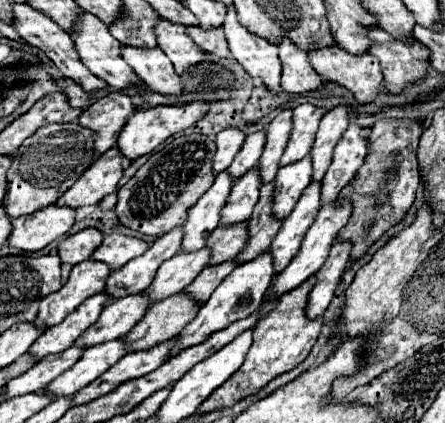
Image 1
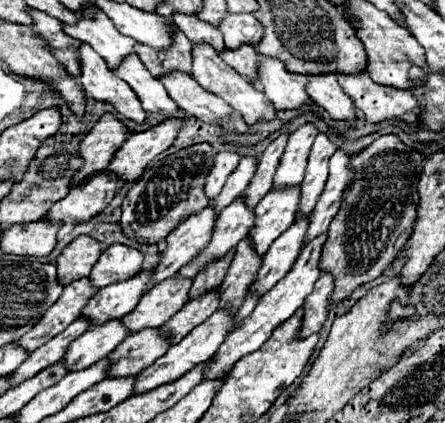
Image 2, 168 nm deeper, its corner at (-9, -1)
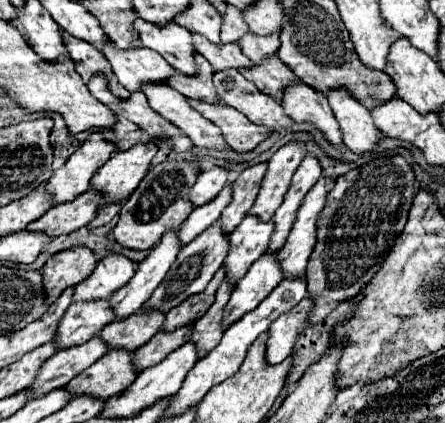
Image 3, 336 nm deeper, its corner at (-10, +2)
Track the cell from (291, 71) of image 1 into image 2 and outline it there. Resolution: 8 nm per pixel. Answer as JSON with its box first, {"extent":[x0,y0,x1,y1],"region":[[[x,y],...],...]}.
{"extent":[307,74,357,120],"region":[[[311,74],[307,76],[307,94],[313,102],[323,106],[331,118],[349,120],[357,118],[357,110],[347,94],[343,94],[337,78],[333,74]]]}

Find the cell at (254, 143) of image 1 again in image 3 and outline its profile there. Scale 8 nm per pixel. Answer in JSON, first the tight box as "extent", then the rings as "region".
{"extent":[178,185,232,247],"region":[[[228,185],[228,187],[224,187],[224,189],[218,193],[218,197],[212,199],[208,205],[202,205],[202,207],[194,209],[194,211],[188,215],[188,219],[184,221],[184,225],[180,225],[180,229],[178,229],[178,241],[180,241],[180,245],[182,245],[182,247],[188,245],[188,241],[192,241],[192,239],[198,237],[204,229],[208,229],[208,225],[212,225],[212,223],[220,217],[222,209],[228,205],[228,199],[230,199],[230,197],[232,197],[232,187]]]}

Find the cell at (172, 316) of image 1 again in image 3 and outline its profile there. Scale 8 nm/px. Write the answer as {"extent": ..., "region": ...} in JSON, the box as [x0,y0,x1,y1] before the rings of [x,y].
{"extent":[66,349,136,401],"region":[[[110,349],[102,359],[72,379],[66,389],[70,399],[78,395],[92,395],[106,401],[108,397],[122,393],[128,385],[134,383],[134,379],[136,371],[132,367],[132,353]]]}

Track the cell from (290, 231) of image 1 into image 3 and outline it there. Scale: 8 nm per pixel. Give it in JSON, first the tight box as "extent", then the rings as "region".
{"extent":[224,253,282,329],"region":[[[276,253],[260,257],[260,261],[256,261],[244,279],[240,279],[232,289],[232,297],[224,309],[224,329],[244,317],[248,311],[256,309],[256,305],[260,305],[260,301],[264,301],[280,281],[282,271],[280,263],[276,261]]]}

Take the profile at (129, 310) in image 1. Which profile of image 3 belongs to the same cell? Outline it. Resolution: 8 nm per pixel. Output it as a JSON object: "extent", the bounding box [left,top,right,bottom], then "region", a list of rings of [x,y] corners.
{"extent":[28,337,108,397],"region":[[[94,337],[78,347],[58,351],[40,367],[36,381],[28,389],[32,389],[36,397],[44,397],[44,393],[68,385],[70,379],[88,369],[96,359],[104,357],[104,353],[108,353],[108,347],[100,337]]]}

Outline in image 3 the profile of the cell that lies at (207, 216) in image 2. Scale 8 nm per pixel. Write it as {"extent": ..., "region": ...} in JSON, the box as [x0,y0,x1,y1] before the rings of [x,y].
{"extent":[108,231,180,319],"region":[[[168,231],[162,241],[150,251],[150,255],[138,265],[134,277],[108,299],[114,311],[114,319],[128,317],[128,313],[136,313],[136,309],[140,309],[148,301],[152,291],[160,285],[170,265],[174,263],[178,251],[180,243],[176,231]]]}

